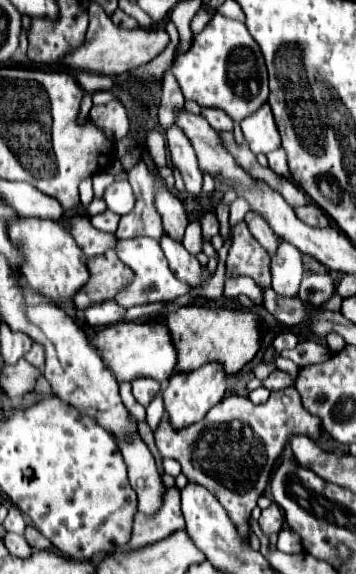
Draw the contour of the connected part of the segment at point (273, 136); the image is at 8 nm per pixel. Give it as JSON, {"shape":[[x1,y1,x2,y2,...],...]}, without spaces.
{"shape":[[265,102,257,112,241,120,241,130,245,136,245,142,249,144,253,154,267,154,281,146,281,138,277,132,277,126,273,122,271,106]]}

